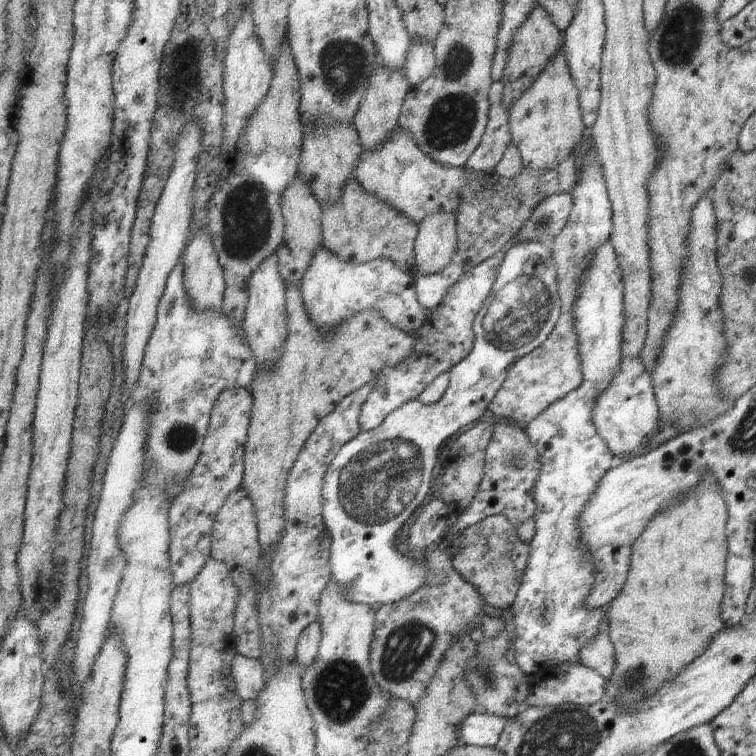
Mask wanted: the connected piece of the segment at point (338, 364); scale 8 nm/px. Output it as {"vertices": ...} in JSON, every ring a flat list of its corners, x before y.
{"vertices":[[287,286,288,310,288,341,286,350,275,369,267,373,256,374,253,380,252,394,254,396,254,412,250,424,250,437,246,446,246,477,243,487,252,498,258,516,260,543,263,554,269,555,281,542,286,532,286,490,290,472,306,448,318,424,328,414,337,408,341,401,368,385,380,376,380,372,387,367,394,367,406,361,414,352,417,344,412,334,407,334,395,328,386,318,376,310,369,309,357,313,333,333,319,330,311,322,303,300,302,289]]}

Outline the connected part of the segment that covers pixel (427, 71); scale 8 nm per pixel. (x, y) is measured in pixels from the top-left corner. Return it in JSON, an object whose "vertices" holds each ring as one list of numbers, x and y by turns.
{"vertices":[[420,39,412,40,410,54,407,57,405,75,408,82,413,86,422,85,437,66,436,52,433,43]]}

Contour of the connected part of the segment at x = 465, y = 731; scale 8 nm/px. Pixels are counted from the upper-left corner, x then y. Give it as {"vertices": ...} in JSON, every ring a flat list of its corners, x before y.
{"vertices":[[473,713,462,724,461,744,497,747,504,728,511,719,489,713]]}

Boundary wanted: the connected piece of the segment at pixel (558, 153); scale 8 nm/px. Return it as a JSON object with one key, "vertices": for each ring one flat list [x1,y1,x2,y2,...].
{"vertices":[[564,46,539,75,534,85,509,109,513,144,523,154,527,169,551,170,571,158,587,133,582,115,580,90,570,73]]}

